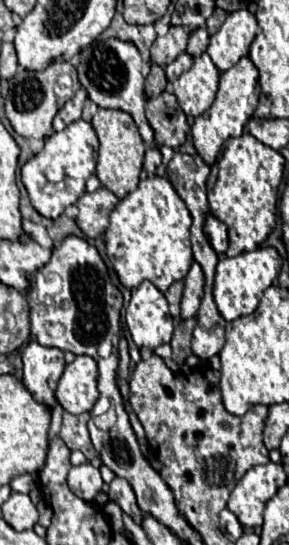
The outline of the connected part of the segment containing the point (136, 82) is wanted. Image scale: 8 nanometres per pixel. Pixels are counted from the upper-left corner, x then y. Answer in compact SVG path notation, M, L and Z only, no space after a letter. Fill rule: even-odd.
M108 38L108 40L92 42L90 46L86 46L82 50L82 60L78 64L78 80L86 88L88 96L100 108L114 108L114 110L128 112L134 118L144 142L154 142L152 128L148 126L148 120L144 116L146 96L144 96L144 76L142 76L140 68L142 68L142 60L140 60L140 52L136 50L134 44L120 42L116 38Z

